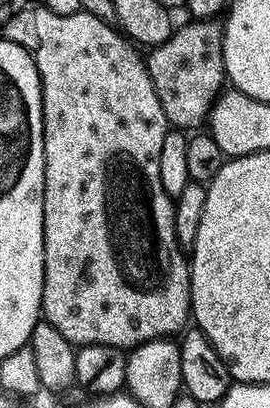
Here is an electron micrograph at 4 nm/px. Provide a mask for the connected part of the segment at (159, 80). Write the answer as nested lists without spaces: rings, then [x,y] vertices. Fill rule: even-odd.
[[[189,20],[182,30],[181,27],[174,29],[164,44],[148,51],[149,75],[170,127],[193,132],[206,125],[210,110],[227,86],[224,39],[225,32],[220,21]]]

